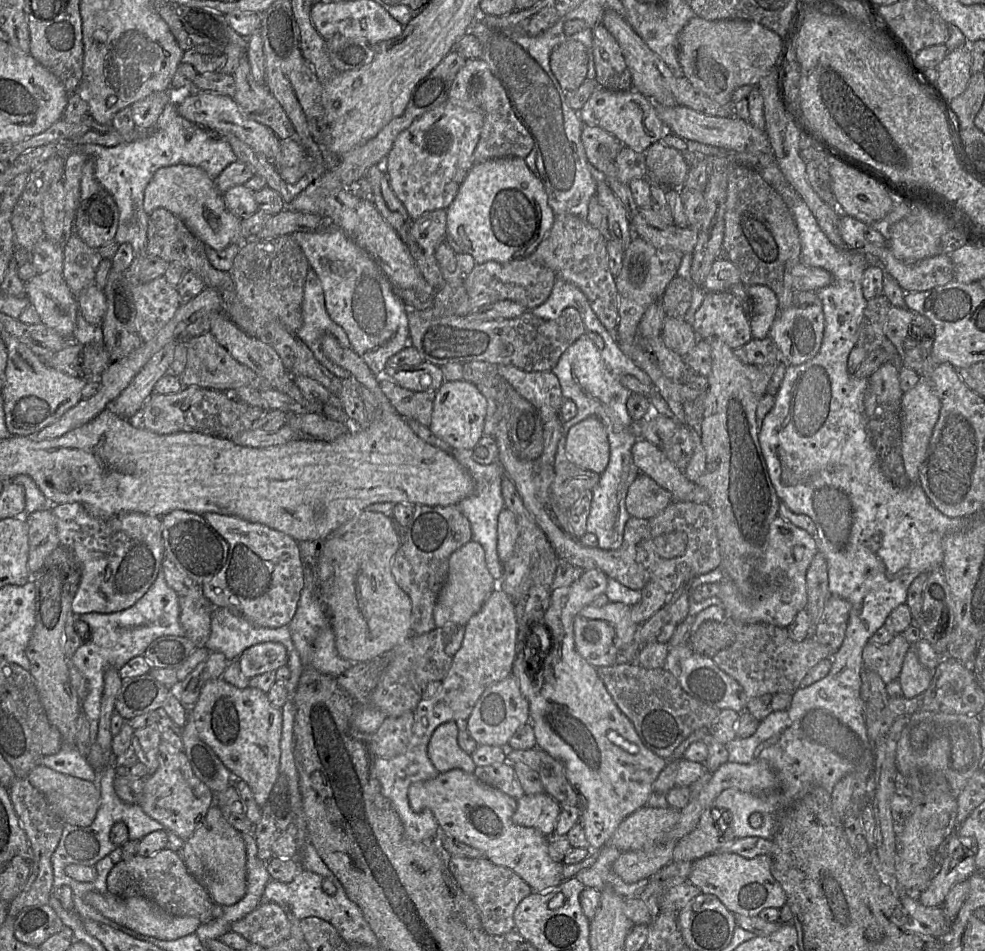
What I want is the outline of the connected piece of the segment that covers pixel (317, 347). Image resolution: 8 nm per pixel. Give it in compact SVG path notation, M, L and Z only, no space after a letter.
M311 267L305 284L302 317L302 326L296 333L311 350L315 359L337 378L341 380L351 378L349 372L335 364L322 351L321 340L325 335L335 337L344 348L351 348L351 343L345 330L329 316L322 283Z

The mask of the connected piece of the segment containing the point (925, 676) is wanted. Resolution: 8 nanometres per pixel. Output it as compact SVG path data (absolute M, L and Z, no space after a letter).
M912 644L905 655L898 677L903 696L911 699L926 691L931 684L933 674L933 670L920 663Z

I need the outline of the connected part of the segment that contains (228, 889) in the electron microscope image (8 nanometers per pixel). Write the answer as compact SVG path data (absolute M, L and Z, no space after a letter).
M213 804L191 837L179 851L189 873L197 880L203 878L202 887L218 905L231 906L240 901L247 890L247 849L241 832L224 817L220 807Z

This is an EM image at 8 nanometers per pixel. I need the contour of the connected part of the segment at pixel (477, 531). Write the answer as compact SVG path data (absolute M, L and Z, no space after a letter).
M452 451L452 456L469 472L474 481L474 490L471 495L458 505L464 516L469 520L472 528L472 539L478 542L485 551L486 564L491 575L501 581L504 575L504 566L497 552L497 524L500 512L506 508L501 492L501 480L504 469L500 463L494 462L482 465L476 462L471 452Z

